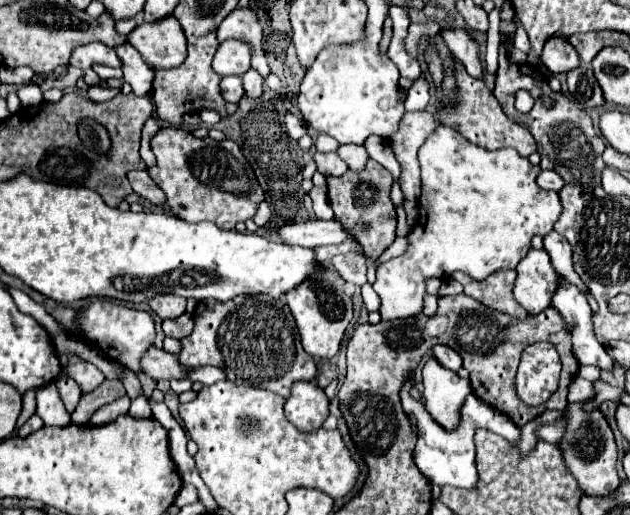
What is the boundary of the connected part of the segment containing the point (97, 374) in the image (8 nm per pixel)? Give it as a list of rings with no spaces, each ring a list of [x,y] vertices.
[[[85,360],[75,362],[75,364],[67,364],[67,372],[79,384],[83,394],[95,390],[105,380],[103,372],[97,366],[93,366],[91,362],[85,362]]]

